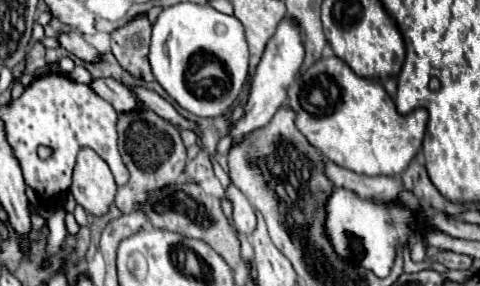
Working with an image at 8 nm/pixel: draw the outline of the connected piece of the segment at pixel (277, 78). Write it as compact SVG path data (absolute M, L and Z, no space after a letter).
M280 21L276 33L270 37L266 51L256 67L250 95L248 95L248 101L244 107L244 115L242 115L242 119L236 121L236 125L232 129L232 145L240 145L240 141L244 141L244 137L248 133L252 133L252 131L268 125L268 121L272 121L272 117L276 115L280 105L286 103L288 85L294 81L302 61L304 61L304 47L302 47L300 29L292 21Z

